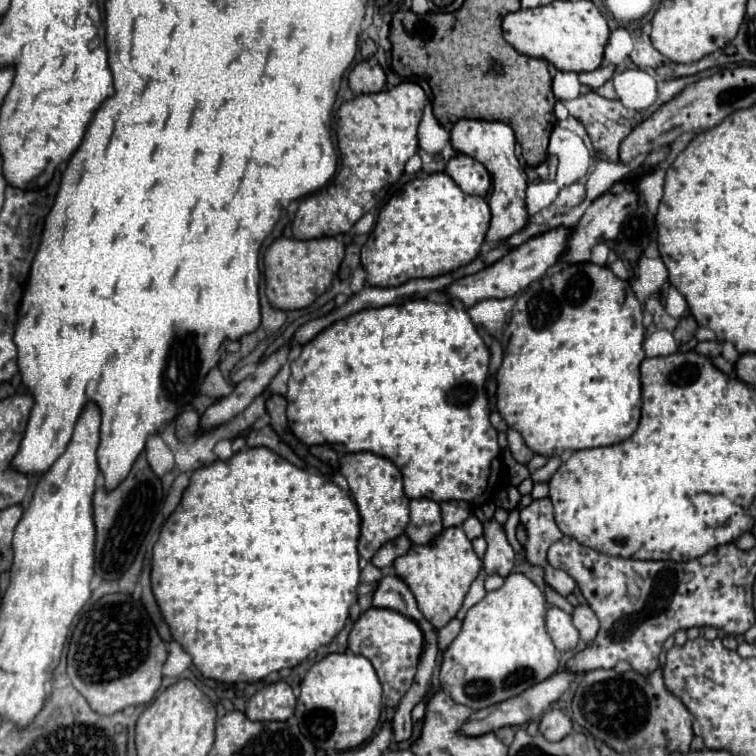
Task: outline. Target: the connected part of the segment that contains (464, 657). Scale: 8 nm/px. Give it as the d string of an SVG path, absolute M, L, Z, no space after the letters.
M519 572L505 578L499 590L487 592L465 616L463 628L445 650L439 680L457 704L481 710L509 700L559 672L559 654L545 628L545 596Z

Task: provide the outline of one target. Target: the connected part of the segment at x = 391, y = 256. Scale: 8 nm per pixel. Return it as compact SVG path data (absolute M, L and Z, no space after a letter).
M443 172L407 182L379 212L377 226L361 250L369 286L401 286L411 278L435 278L473 262L485 240L491 212L481 196L469 196Z

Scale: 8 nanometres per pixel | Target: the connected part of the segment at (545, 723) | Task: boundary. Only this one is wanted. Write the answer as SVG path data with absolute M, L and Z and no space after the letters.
M549 710L543 714L541 724L539 724L539 732L551 740L551 742L559 742L565 736L569 736L573 730L573 720L561 712L561 710Z

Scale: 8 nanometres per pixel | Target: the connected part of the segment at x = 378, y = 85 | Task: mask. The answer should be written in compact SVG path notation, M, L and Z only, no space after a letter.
M367 60L359 62L349 74L349 88L355 94L381 92L385 88L385 72L383 72L383 68L379 64L371 66Z

